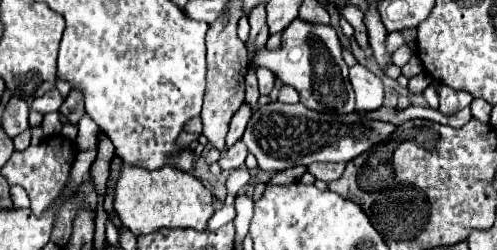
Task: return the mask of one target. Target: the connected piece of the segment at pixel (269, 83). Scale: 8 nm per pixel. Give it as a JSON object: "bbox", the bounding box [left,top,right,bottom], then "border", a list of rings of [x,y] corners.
{"bbox":[256,67,275,95],"border":[[[260,67],[256,70],[259,92],[261,95],[269,95],[275,85],[273,79],[273,73],[264,67]]]}

